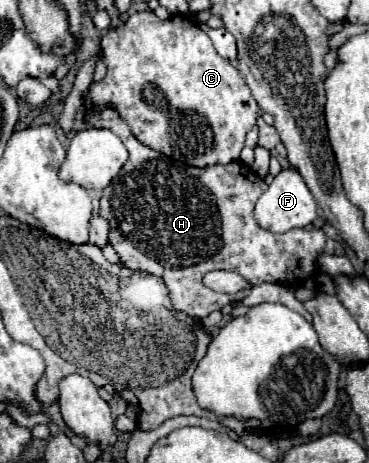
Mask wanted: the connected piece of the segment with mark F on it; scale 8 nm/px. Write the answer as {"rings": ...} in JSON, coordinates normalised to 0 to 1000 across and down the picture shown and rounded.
{"rings":[[[802,363],[764,367],[753,380],[743,380],[726,410],[694,436],[688,471],[715,497],[732,497],[732,501],[780,501],[791,492],[824,492],[829,484],[846,484],[862,471],[856,432]]]}

